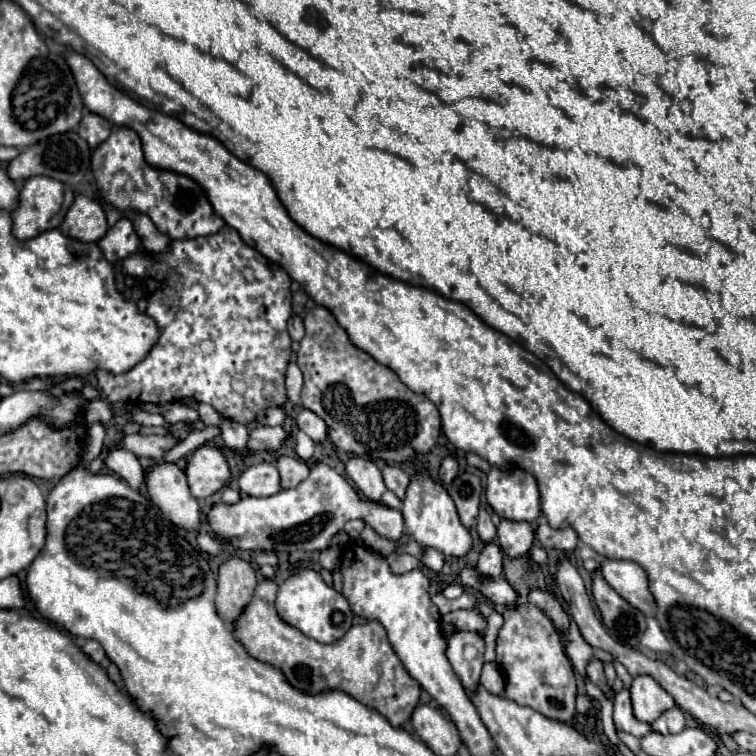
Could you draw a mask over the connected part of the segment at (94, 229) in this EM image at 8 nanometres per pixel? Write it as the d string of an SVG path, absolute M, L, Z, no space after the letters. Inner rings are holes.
M79 193L61 223L61 231L79 241L99 241L107 231L103 207L93 197Z

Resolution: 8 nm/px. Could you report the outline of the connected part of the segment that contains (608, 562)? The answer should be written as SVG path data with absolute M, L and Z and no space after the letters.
M605 559L601 563L601 573L607 579L607 583L625 597L635 609L641 609L647 617L657 615L657 603L653 601L653 593L649 591L649 579L647 573L641 569L641 565L633 561L617 561L617 559Z

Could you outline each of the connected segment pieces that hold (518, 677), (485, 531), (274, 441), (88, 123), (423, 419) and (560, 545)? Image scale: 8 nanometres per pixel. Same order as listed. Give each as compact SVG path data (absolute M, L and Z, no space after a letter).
M531 603L517 605L517 609L503 611L503 625L497 635L497 663L503 667L507 685L505 697L533 707L549 719L569 723L575 717L575 693L577 683L573 675L573 667L569 657L565 655L565 647L561 643L561 635L553 627L553 623Z
M481 509L479 511L479 523L477 523L477 533L479 533L479 537L485 541L485 543L489 543L493 537L495 537L495 525L491 523L491 517L489 517L489 513L487 513L487 509Z
M255 427L251 431L247 449L251 449L251 451L261 451L261 449L275 451L285 441L287 441L287 435L285 435L283 427Z
M87 111L85 117L81 119L77 133L81 133L81 137L85 137L89 147L95 149L99 143L103 143L109 137L109 129L111 129L111 123L107 119L99 117L97 113Z
M319 305L309 309L303 323L305 337L297 351L297 365L305 379L301 403L327 423L335 447L385 463L401 463L433 449L441 417L429 397L413 393L389 367L349 343L345 329L329 309Z
M541 521L535 527L537 539L545 549L557 549L557 551L573 551L577 547L577 533L571 527L565 529L553 529L549 523Z

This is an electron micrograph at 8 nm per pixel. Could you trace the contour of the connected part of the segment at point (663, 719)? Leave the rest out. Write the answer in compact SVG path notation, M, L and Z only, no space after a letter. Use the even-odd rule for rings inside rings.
M673 707L673 709L665 711L657 721L653 721L651 727L653 727L653 731L663 733L663 735L679 733L679 731L685 729L685 715L679 707Z

